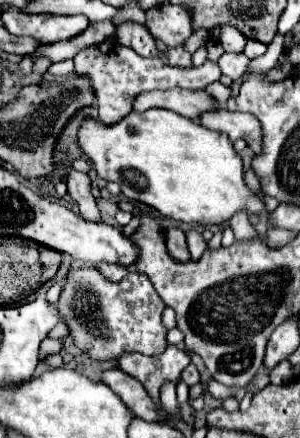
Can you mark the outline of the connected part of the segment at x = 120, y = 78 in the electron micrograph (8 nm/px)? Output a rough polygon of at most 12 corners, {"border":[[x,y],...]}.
{"border":[[116,38],[74,56],[92,78],[100,120],[114,124],[146,90],[200,90],[216,62],[164,66]]}

